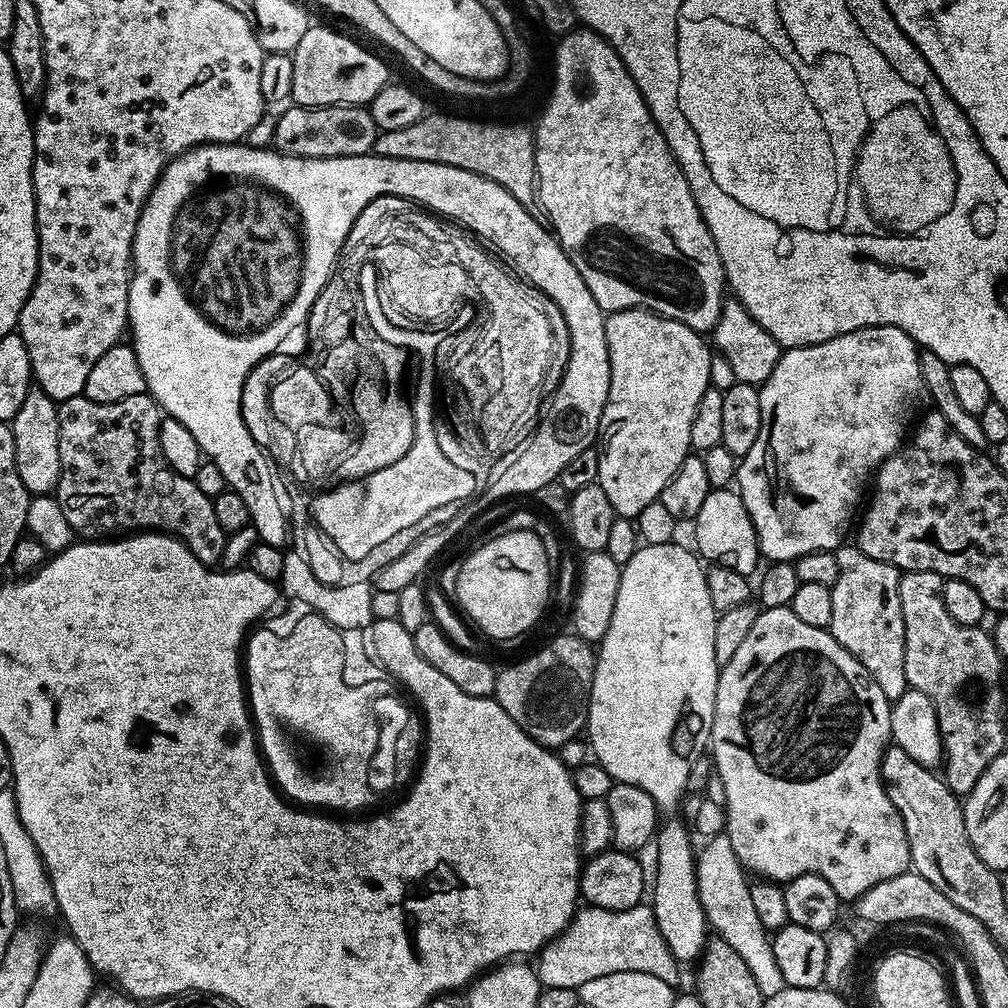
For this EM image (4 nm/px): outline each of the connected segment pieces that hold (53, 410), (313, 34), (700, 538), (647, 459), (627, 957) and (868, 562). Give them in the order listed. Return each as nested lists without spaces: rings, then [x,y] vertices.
[[[29,387],[26,398],[22,398],[22,406],[18,406],[18,414],[10,421],[14,434],[14,462],[18,466],[18,478],[22,478],[22,486],[33,497],[55,493],[60,481],[60,451],[58,450],[58,414],[60,409],[57,401],[50,398],[41,388]]]
[[[309,26],[291,57],[294,62],[292,100],[302,108],[322,108],[329,104],[368,106],[390,83],[387,66],[374,53],[332,28]]]
[[[726,487],[714,488],[708,492],[706,502],[702,502],[702,510],[698,510],[696,515],[694,527],[696,527],[695,551],[709,565],[728,567],[747,578],[753,575],[752,571],[755,573],[761,567],[758,534],[754,530],[754,522],[746,510],[739,491]]]
[[[646,308],[607,313],[604,329],[610,354],[610,394],[602,410],[596,483],[606,490],[606,498],[610,498],[610,506],[617,516],[634,518],[642,514],[650,502],[660,499],[666,482],[674,478],[678,466],[682,466],[690,454],[690,426],[694,426],[698,402],[702,402],[702,394],[706,394],[714,375],[714,352],[701,333]]]
[[[641,904],[630,910],[602,910],[592,905],[581,907],[568,930],[561,932],[547,947],[541,949],[536,964],[541,987],[578,989],[593,978],[614,972],[644,972],[675,987],[679,961],[676,961],[658,930],[651,905]]]
[[[845,542],[835,549],[836,568],[840,573],[836,581],[831,581],[832,597],[834,598],[834,618],[831,633],[833,638],[842,645],[862,666],[866,666],[868,673],[882,686],[882,694],[890,701],[896,701],[909,689],[906,678],[906,642],[904,641],[904,619],[902,618],[902,602],[898,594],[901,571],[893,564],[878,562],[878,558],[870,558],[862,554],[855,543]]]

